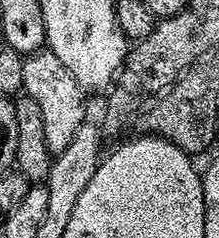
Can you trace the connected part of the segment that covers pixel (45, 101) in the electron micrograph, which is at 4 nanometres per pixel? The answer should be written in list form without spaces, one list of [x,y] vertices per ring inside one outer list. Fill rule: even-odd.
[[[48,50],[33,52],[23,62],[23,86],[21,91],[36,102],[40,102],[40,119],[44,122],[44,139],[48,142],[48,150],[57,154],[68,150],[68,142],[76,138],[76,130],[87,123],[86,104],[82,101],[84,90],[68,74],[68,66],[56,58]]]

